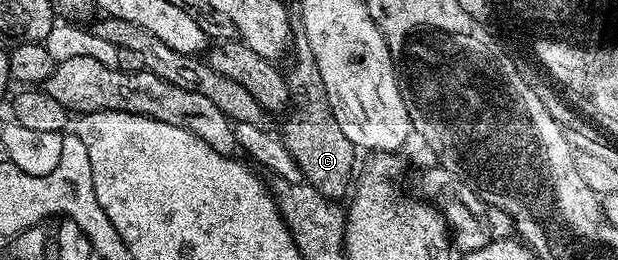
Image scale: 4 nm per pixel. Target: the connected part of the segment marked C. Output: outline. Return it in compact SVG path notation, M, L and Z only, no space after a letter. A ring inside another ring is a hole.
M304 35L296 38L295 52L292 54L292 57L293 62L290 63L289 69L287 68L285 73L285 83L289 90L291 112L284 118L284 120L286 119L285 130L280 130L279 136L284 141L287 151L291 151L295 163L299 163L299 167L303 171L308 185L315 187L315 191L319 191L325 197L341 199L345 192L345 196L350 192L351 186L354 184L355 169L353 173L353 164L357 161L358 150L354 148L352 141L343 135L343 130L339 127L338 120L335 119L331 103L328 102L327 89L324 87L323 78L319 73L319 67L316 66L316 60L312 55L311 47L308 46L308 41Z

